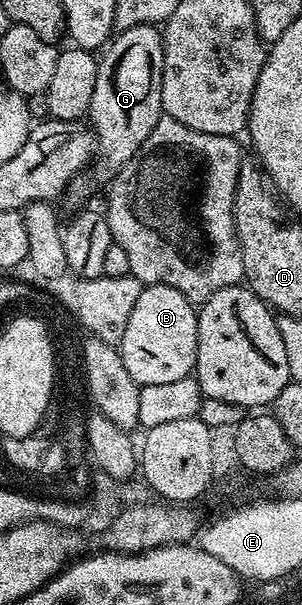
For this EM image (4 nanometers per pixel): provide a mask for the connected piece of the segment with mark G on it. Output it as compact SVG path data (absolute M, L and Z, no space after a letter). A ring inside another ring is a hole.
M141 24L121 29L105 45L96 70L96 86L92 89L88 113L88 124L96 141L96 155L88 168L90 176L79 174L66 188L64 201L68 207L74 208L70 210L81 209L97 184L105 185L113 180L114 175L130 161L132 154L140 150L144 138L152 134L156 122L162 119L160 90L163 70L162 34L155 25Z

